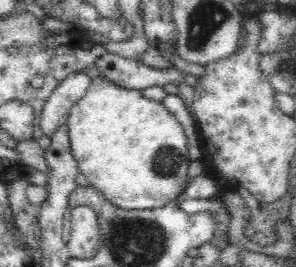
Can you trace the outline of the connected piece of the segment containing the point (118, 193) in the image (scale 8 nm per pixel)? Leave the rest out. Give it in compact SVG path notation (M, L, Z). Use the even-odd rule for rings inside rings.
M94 77L86 94L71 108L66 125L78 171L120 209L162 207L174 200L180 187L186 184L188 165L195 154L188 150L183 127L162 103L145 97L141 90L125 89L102 77Z

